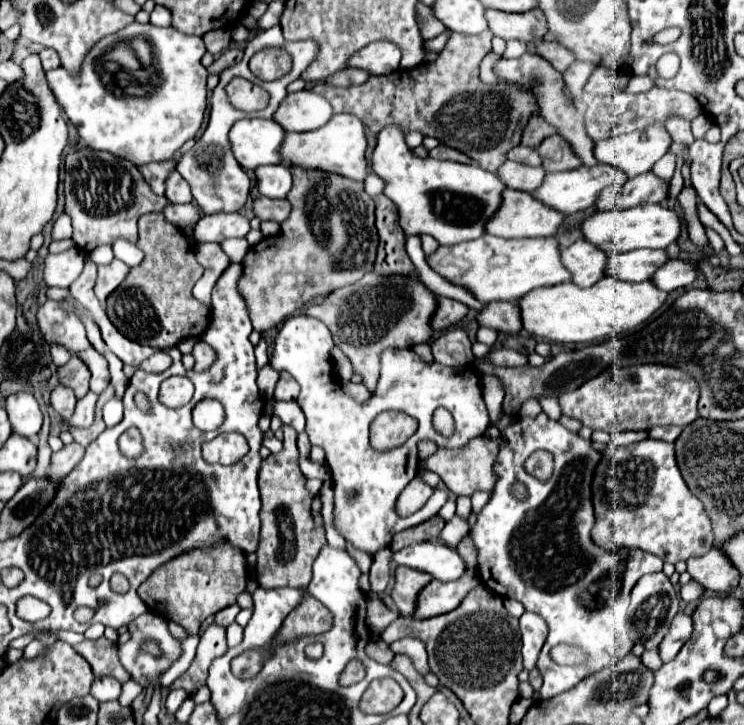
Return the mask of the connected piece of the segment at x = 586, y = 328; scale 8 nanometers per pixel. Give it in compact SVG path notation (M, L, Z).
M612 276L600 278L590 288L580 288L572 282L556 284L552 288L536 288L518 300L522 328L536 338L548 342L592 342L608 340L622 332L635 331L644 320L648 320L654 310L662 306L666 292L656 290L650 280L646 282L622 282Z

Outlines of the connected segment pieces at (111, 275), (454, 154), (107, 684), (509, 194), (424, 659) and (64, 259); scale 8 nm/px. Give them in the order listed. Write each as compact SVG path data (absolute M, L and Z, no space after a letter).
M112 260L110 264L106 266L100 266L98 268L98 282L96 282L96 292L98 292L98 298L100 300L106 300L108 294L112 290L116 290L120 286L120 282L126 278L128 274L128 266L120 260Z
M444 144L436 146L434 150L430 150L430 156L438 158L438 160L454 160L454 162L462 162L462 164L472 164L472 160L466 154L454 150L454 148L448 148Z
M94 678L94 684L90 688L90 694L98 700L98 702L108 702L108 700L116 700L120 696L120 682L116 682L116 678Z
M506 188L498 210L486 222L486 232L502 238L554 236L562 218L560 212L536 202L528 192Z
M406 638L406 640L397 640L390 644L390 649L394 654L404 654L412 660L414 668L426 676L430 672L430 666L428 666L428 654L425 644L420 640L414 640L414 638Z
M70 248L62 254L48 254L44 262L44 282L46 286L68 288L84 266L84 252L80 248Z

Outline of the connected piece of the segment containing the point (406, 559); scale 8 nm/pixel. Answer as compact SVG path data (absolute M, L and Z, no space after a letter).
M420 542L404 550L392 552L392 560L398 566L408 566L408 568L426 572L432 578L442 582L458 580L466 570L464 560L458 556L456 550L434 542Z

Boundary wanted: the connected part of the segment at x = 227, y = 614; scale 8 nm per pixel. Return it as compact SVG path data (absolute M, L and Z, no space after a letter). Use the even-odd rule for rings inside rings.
M232 604L232 606L226 606L224 610L220 610L216 616L214 616L214 622L218 624L218 626L230 626L232 622L234 622L234 618L236 618L236 614L240 612L240 606L238 604Z

